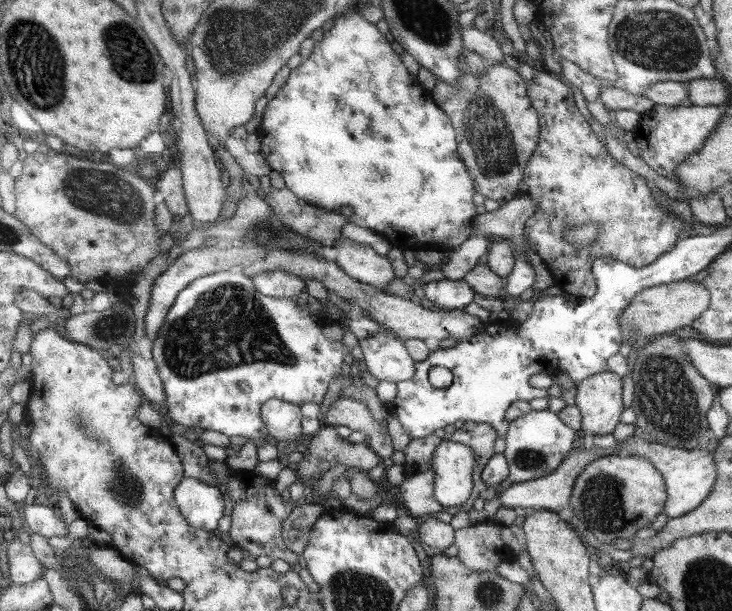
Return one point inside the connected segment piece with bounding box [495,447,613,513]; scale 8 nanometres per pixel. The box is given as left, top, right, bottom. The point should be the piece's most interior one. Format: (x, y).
(551, 492)

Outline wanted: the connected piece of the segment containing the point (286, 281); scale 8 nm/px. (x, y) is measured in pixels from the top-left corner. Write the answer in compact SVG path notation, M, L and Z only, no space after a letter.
M284 271L261 272L251 278L251 283L262 295L273 298L296 298L307 290L302 279Z

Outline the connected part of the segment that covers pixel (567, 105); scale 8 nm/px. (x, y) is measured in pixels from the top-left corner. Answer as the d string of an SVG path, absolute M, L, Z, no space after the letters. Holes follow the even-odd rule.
M534 70L528 82L527 93L532 107L539 116L540 134L536 148L528 158L523 172L523 180L528 186L526 193L536 204L536 212L526 221L523 234L532 244L530 250L535 252L551 273L555 292L566 292L577 299L589 298L596 292L596 278L592 274L595 260L602 257L611 258L635 268L651 265L675 246L677 232L681 230L681 224L675 217L681 222L683 220L674 213L661 212L653 204L655 200L651 200L643 177L639 178L635 172L617 163L602 146L599 146L595 134L591 132L583 116L577 112L573 92L569 86L551 78L545 72ZM587 221L595 221L600 226L596 238L589 246L571 246L568 239L564 238L564 226L574 227Z

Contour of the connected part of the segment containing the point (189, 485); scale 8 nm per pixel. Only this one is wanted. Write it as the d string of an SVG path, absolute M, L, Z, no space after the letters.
M193 478L181 480L173 491L181 516L189 526L213 532L223 516L223 498L211 484Z

